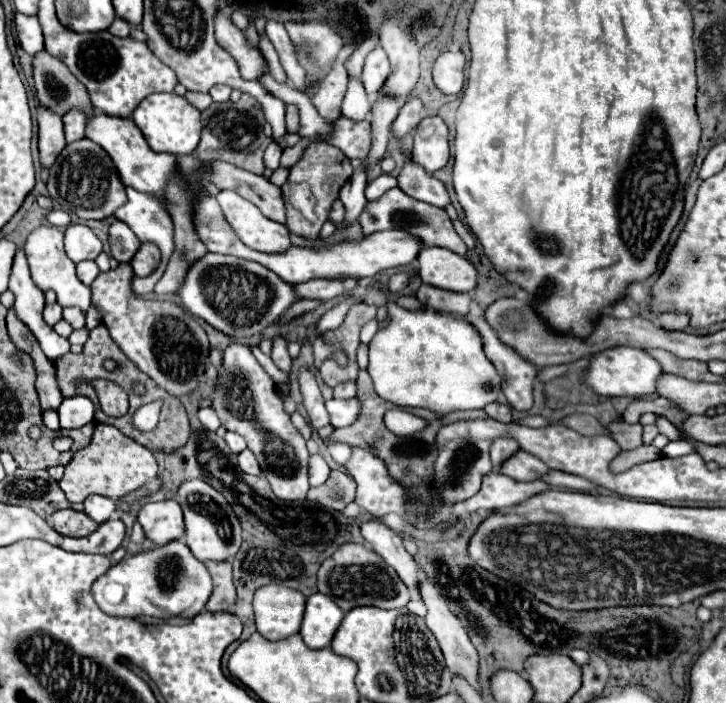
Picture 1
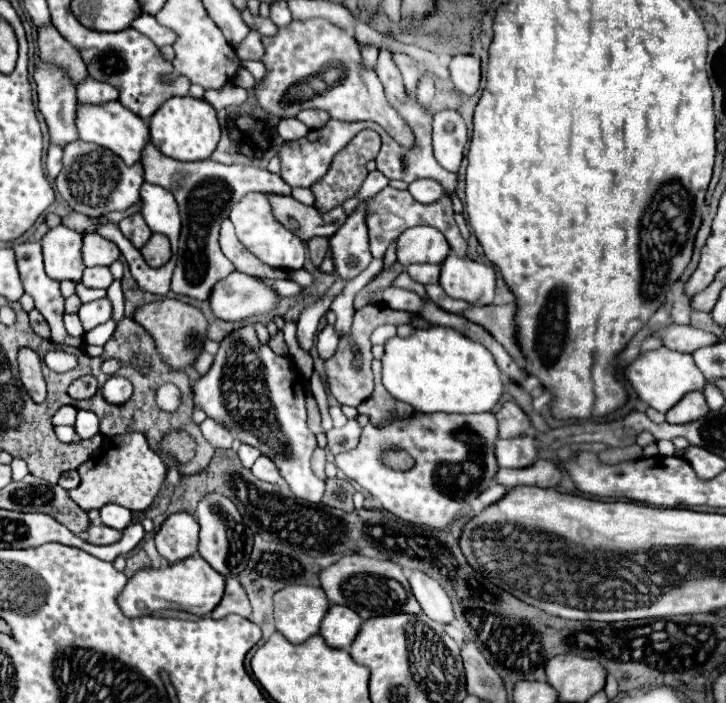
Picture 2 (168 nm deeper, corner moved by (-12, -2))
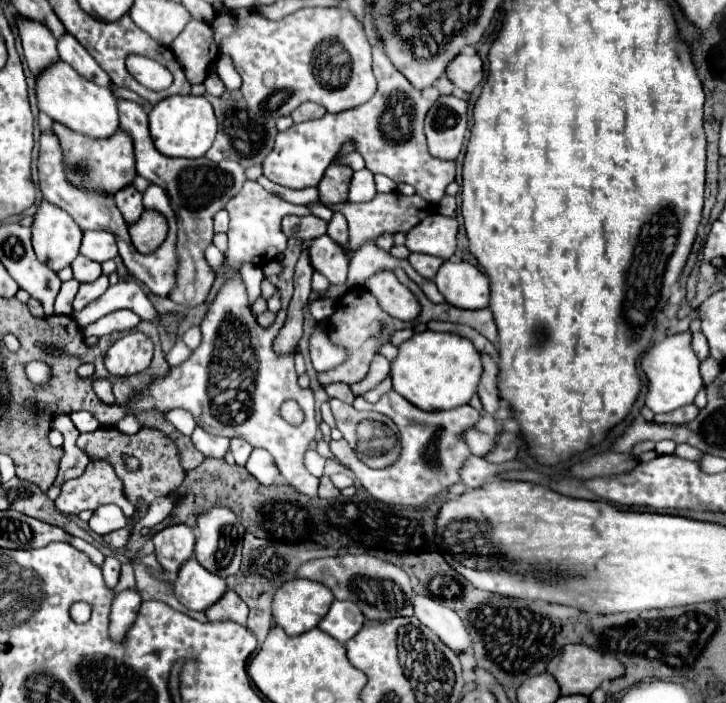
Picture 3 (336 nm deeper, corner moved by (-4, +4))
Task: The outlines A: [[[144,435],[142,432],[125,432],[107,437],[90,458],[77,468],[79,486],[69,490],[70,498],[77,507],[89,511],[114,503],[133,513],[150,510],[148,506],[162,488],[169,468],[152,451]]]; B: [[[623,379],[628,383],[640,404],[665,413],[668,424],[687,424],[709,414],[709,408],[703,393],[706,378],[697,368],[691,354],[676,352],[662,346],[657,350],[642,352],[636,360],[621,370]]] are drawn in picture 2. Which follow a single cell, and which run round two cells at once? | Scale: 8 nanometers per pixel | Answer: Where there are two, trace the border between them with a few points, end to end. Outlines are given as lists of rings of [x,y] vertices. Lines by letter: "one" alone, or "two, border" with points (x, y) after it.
A: one
B: two, border (702, 391), (689, 391), (665, 413)

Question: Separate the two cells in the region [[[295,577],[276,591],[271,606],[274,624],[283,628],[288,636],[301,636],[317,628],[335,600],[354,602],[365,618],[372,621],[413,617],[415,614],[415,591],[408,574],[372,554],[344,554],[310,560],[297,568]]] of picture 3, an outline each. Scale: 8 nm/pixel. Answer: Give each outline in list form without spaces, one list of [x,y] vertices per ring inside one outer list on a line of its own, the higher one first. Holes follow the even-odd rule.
[[[344,554],[334,558],[318,558],[301,564],[295,572],[297,579],[307,579],[324,584],[335,600],[350,600],[359,606],[365,618],[372,621],[397,617],[413,617],[415,591],[411,579],[398,566],[384,562],[372,554]]]
[[[292,579],[285,582],[274,596],[271,606],[274,624],[283,628],[288,636],[301,636],[318,627],[334,601],[333,592],[324,584],[307,579]]]

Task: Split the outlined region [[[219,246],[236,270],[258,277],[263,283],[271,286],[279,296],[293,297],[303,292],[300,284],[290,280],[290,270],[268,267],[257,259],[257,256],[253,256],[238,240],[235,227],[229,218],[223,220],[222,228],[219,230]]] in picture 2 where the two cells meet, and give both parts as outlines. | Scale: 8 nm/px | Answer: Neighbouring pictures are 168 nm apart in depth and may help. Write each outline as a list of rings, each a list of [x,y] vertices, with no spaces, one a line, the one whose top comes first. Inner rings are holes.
[[[225,218],[219,230],[219,246],[226,259],[232,262],[236,270],[259,279],[290,280],[290,270],[268,267],[257,256],[253,256],[235,234],[235,227],[229,218]]]
[[[261,279],[263,283],[266,283],[266,285],[269,285],[275,290],[276,293],[279,294],[279,296],[284,297],[293,297],[301,295],[303,292],[302,286],[300,284],[296,284],[296,282],[292,282],[292,280],[274,280],[274,279]]]

